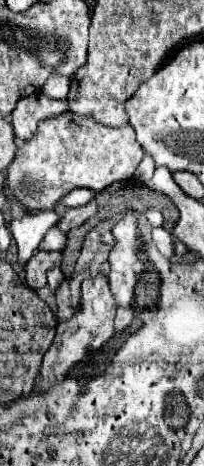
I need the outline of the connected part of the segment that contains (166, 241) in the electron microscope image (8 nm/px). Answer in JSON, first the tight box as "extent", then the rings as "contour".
{"extent":[152,229,174,259],"contour":[[[154,229],[152,231],[152,239],[154,239],[154,243],[156,243],[156,247],[158,247],[158,251],[166,257],[166,259],[172,259],[174,257],[174,241],[172,241],[172,237],[170,237],[170,233],[166,231],[166,229]]]}

